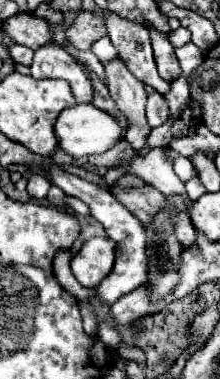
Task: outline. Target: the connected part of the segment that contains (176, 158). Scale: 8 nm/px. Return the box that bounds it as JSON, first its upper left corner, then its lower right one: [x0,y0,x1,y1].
[169,152,197,182]

